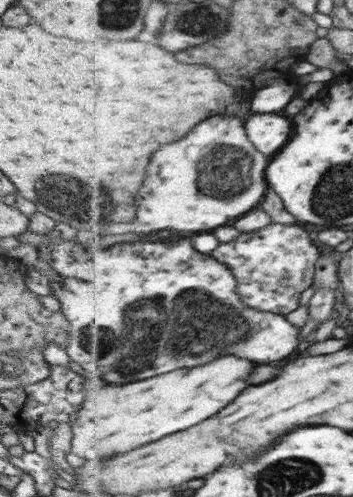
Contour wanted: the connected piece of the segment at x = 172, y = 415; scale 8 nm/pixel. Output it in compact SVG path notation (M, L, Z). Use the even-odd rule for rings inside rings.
M229 354L201 368L183 368L131 384L89 391L78 416L68 427L73 434L70 456L79 462L115 458L169 434L193 428L235 402L249 388L255 366L257 362Z

